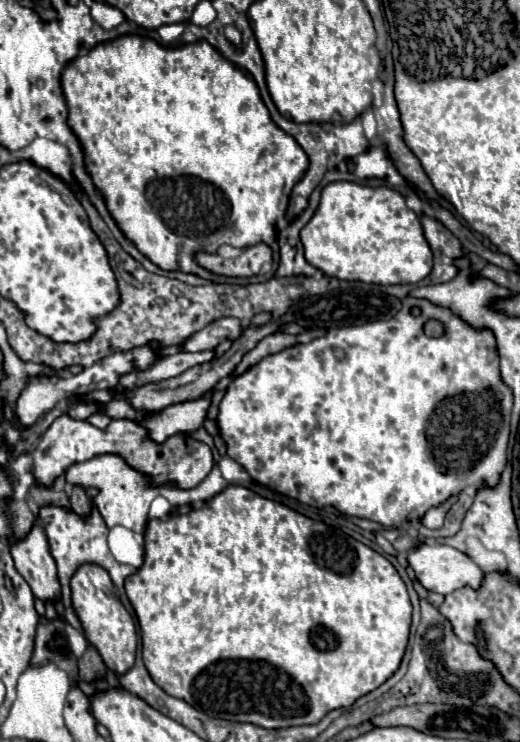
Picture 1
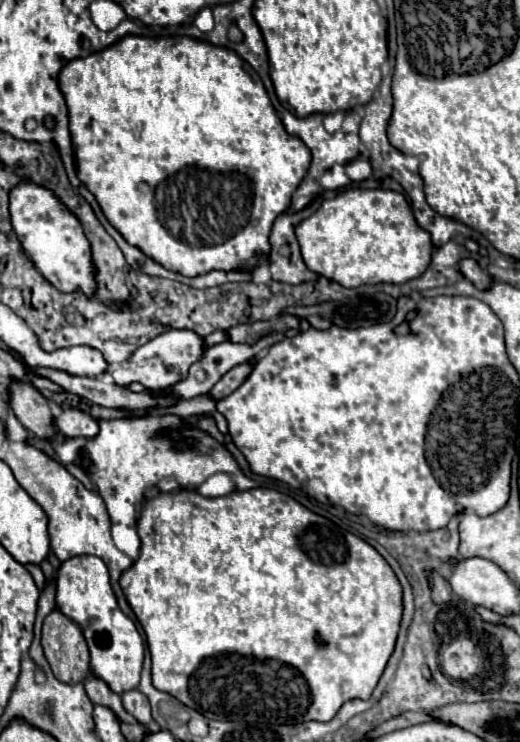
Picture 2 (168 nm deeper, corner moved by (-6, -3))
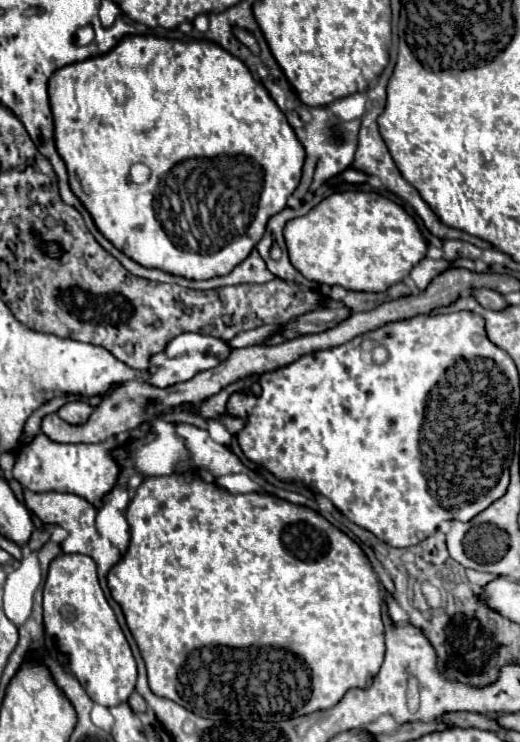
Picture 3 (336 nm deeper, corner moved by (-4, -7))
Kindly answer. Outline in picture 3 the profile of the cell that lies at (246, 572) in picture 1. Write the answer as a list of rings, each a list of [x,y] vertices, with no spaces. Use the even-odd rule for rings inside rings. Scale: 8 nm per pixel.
[[[172,473],[162,477],[146,477],[136,489],[136,495],[132,497],[126,509],[126,519],[130,525],[130,547],[122,555],[120,563],[112,567],[108,575],[108,587],[114,601],[120,603],[126,615],[126,623],[146,663],[148,681],[154,695],[166,697],[204,719],[278,723],[284,719],[294,719],[314,711],[330,709],[346,695],[346,691],[354,687],[364,689],[378,675],[380,665],[384,661],[384,623],[380,611],[382,591],[378,577],[372,569],[368,555],[360,549],[360,545],[354,543],[340,529],[330,525],[316,511],[302,505],[294,505],[274,495],[262,495],[262,493],[232,495],[228,491],[218,489],[214,483],[206,483],[202,479],[186,483],[182,475]],[[288,653],[304,661],[304,665],[310,669],[312,685],[304,685],[304,673],[300,673],[300,661],[280,661],[286,659]]]

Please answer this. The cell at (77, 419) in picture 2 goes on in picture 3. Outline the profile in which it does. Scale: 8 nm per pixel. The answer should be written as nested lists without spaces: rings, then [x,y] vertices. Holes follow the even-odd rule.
[[[82,401],[66,403],[64,407],[58,409],[58,417],[70,425],[82,425],[88,421],[90,415],[92,415],[92,407],[88,403],[82,403]]]

